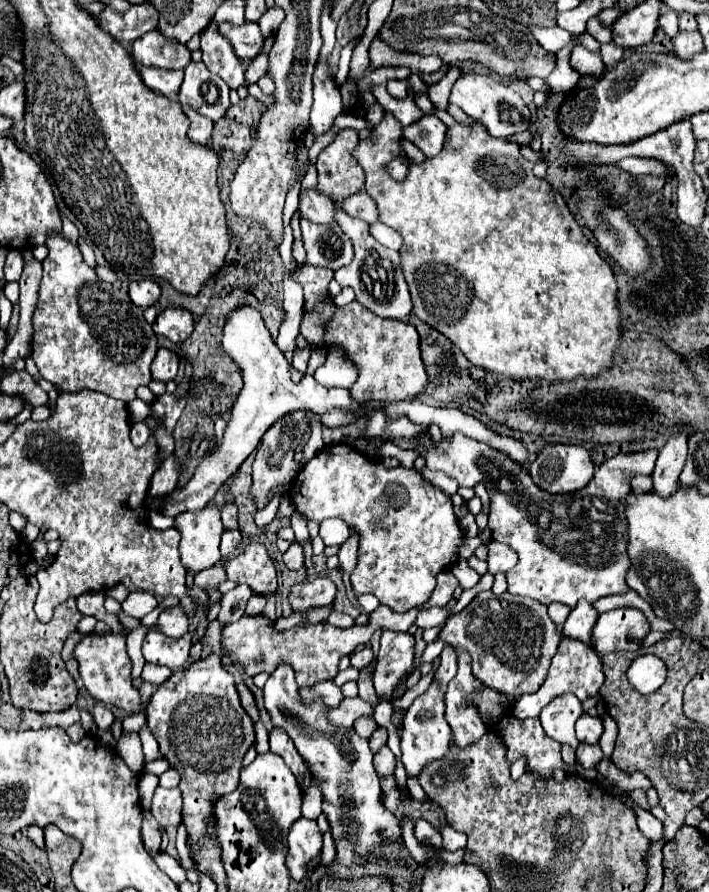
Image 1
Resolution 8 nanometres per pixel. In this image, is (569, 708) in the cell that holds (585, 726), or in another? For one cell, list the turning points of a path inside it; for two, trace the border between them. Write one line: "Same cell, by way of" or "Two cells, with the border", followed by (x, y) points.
Two cells, with the border (580, 743), (579, 739), (576, 737), (575, 724), (577, 723), (577, 720), (584, 714)

